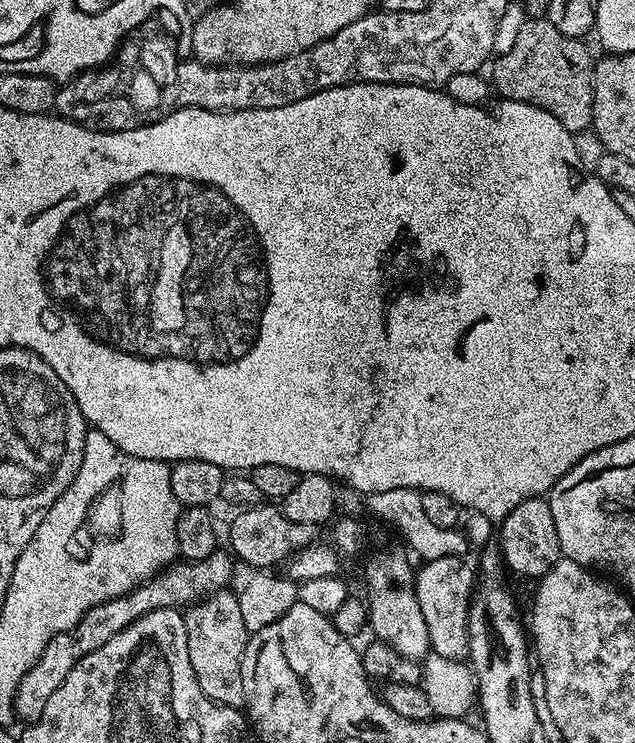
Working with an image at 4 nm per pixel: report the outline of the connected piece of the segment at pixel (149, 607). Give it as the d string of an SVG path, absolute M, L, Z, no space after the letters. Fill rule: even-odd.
M223 550L212 552L210 558L205 560L176 562L165 568L163 572L157 572L151 580L141 584L139 588L132 589L126 595L96 604L70 630L50 638L38 662L34 662L30 670L26 670L22 682L18 682L12 699L11 711L15 719L24 720L23 723L29 725L42 718L42 710L46 710L46 702L50 694L54 694L54 690L58 690L58 686L66 682L66 674L70 674L70 670L74 670L74 666L78 666L78 662L86 658L86 654L98 650L98 646L106 646L106 642L110 642L114 634L126 630L126 626L130 626L138 618L159 608L184 610L212 592L227 589L232 583L233 563L233 557Z

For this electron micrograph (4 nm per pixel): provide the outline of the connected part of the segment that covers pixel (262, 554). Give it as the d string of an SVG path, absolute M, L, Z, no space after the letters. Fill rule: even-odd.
M268 502L237 511L235 515L232 525L228 528L228 540L232 543L231 553L239 563L249 564L255 568L275 569L275 564L283 565L301 548L317 539L317 525L294 522L286 518L279 507Z

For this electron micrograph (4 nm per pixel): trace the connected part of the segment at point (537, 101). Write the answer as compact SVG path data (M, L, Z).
M546 18L525 19L514 47L491 61L491 87L495 91L497 88L503 99L526 102L530 106L538 106L538 110L546 110L546 114L554 114L554 118L558 118L570 133L587 133L592 127L594 106L594 55L584 43L583 39L566 38L566 34L560 33Z

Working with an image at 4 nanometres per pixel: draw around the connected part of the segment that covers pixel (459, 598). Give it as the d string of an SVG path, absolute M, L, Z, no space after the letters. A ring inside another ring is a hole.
M461 557L438 558L421 563L416 572L416 597L422 618L426 618L431 651L451 660L460 660L468 651L468 604L472 600L474 579L463 563Z

